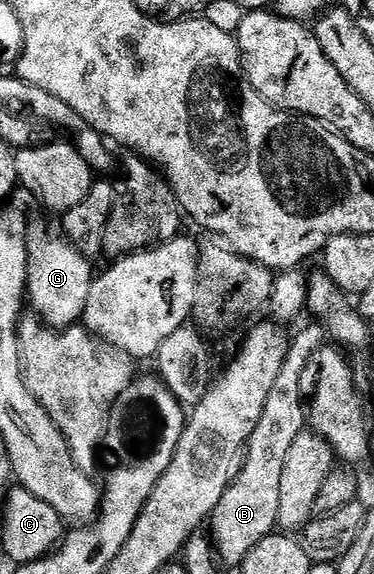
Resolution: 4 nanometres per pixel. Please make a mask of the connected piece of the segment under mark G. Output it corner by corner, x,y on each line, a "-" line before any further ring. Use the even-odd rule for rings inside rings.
31,217
27,221
26,251
28,252
26,293
29,305
30,302
34,305
33,313
41,318
45,325
53,328
55,331
66,330
69,326
79,325
82,322
82,313
86,310
88,292
92,288
96,277
96,270
90,267
91,259
70,241
61,225
53,226
46,218

